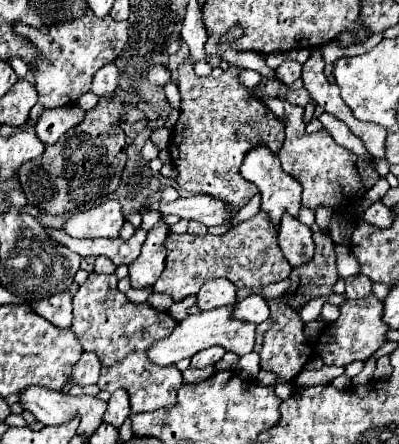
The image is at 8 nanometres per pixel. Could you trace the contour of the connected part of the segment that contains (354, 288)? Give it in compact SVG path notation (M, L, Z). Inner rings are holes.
M353 275L345 279L345 297L347 299L361 299L365 295L371 295L371 285L373 281L365 275Z

